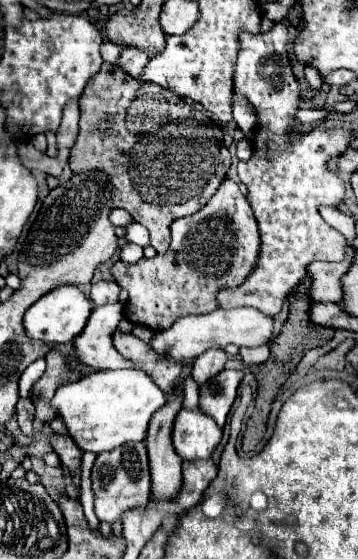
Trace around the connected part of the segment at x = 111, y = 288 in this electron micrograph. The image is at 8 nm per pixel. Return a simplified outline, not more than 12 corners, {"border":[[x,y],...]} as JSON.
{"border":[[100,280],[92,284],[94,306],[118,302],[120,286]]}

